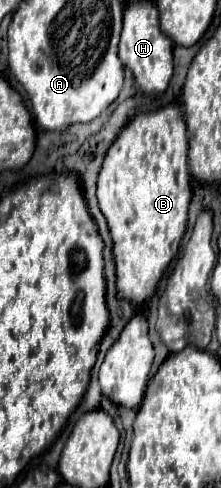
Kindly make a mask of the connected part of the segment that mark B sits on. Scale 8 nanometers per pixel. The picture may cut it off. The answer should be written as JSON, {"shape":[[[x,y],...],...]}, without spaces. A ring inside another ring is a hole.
{"shape":[[[167,105],[149,115],[137,115],[123,127],[123,131],[119,133],[119,137],[105,155],[97,181],[97,197],[113,239],[117,297],[127,299],[137,309],[143,309],[147,301],[157,293],[165,269],[179,251],[189,219],[187,217],[187,209],[191,203],[189,181],[191,177],[187,165],[187,125],[177,105]]]}

